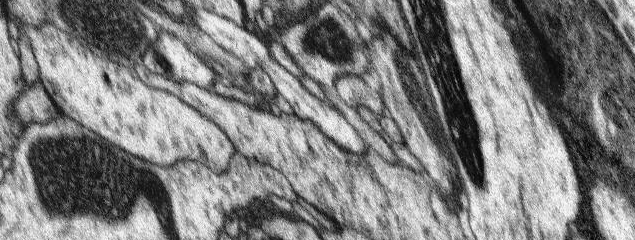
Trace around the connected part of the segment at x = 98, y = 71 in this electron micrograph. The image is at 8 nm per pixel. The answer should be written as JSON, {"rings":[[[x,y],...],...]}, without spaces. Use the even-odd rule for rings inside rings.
{"rings":[[[20,22],[18,26],[30,35],[42,82],[66,116],[89,126],[110,143],[154,161],[156,165],[172,167],[181,161],[192,160],[209,165],[218,175],[228,171],[234,146],[224,131],[201,110],[168,89],[148,85],[137,74],[137,68],[103,58],[57,25],[46,22],[42,27],[34,27]]]}

